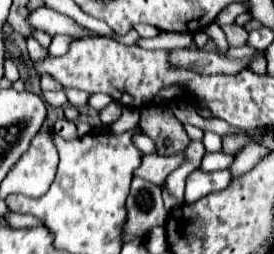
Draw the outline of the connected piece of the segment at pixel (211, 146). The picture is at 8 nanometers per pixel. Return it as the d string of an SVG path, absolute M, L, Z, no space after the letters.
M204 131L202 140L207 152L218 152L222 147L222 139L219 135L210 131Z

